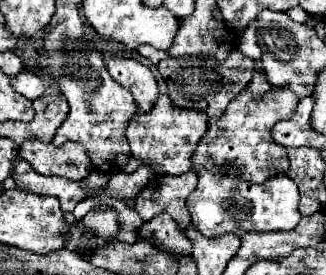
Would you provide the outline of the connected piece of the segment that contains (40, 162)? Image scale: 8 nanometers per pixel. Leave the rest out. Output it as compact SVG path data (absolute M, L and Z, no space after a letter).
M27 139L19 147L19 157L31 163L31 167L41 175L61 175L71 181L79 181L91 173L85 149L75 141L55 147L53 143L45 145L41 141Z

